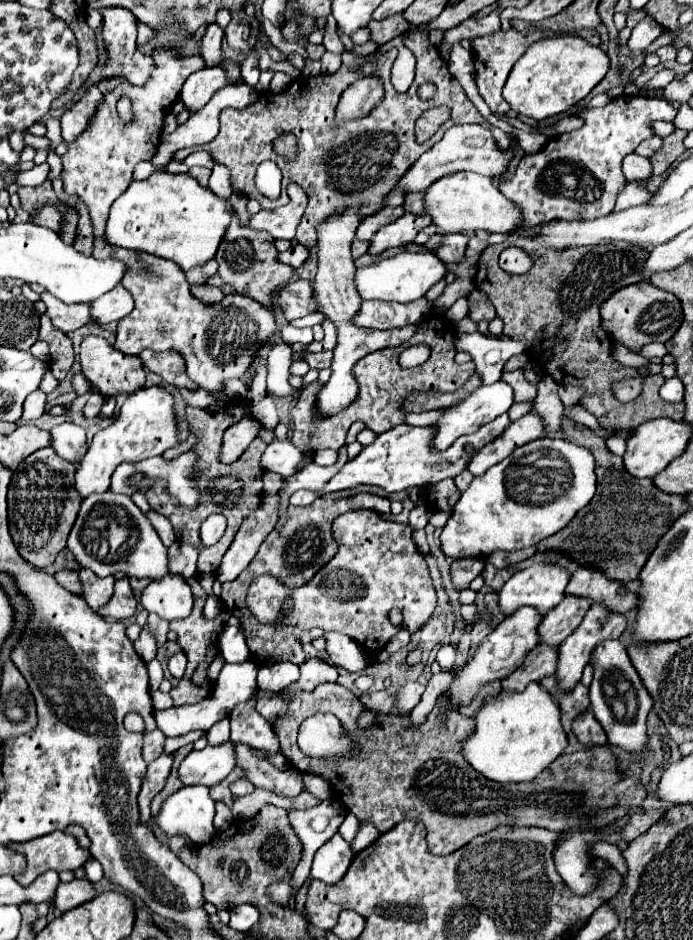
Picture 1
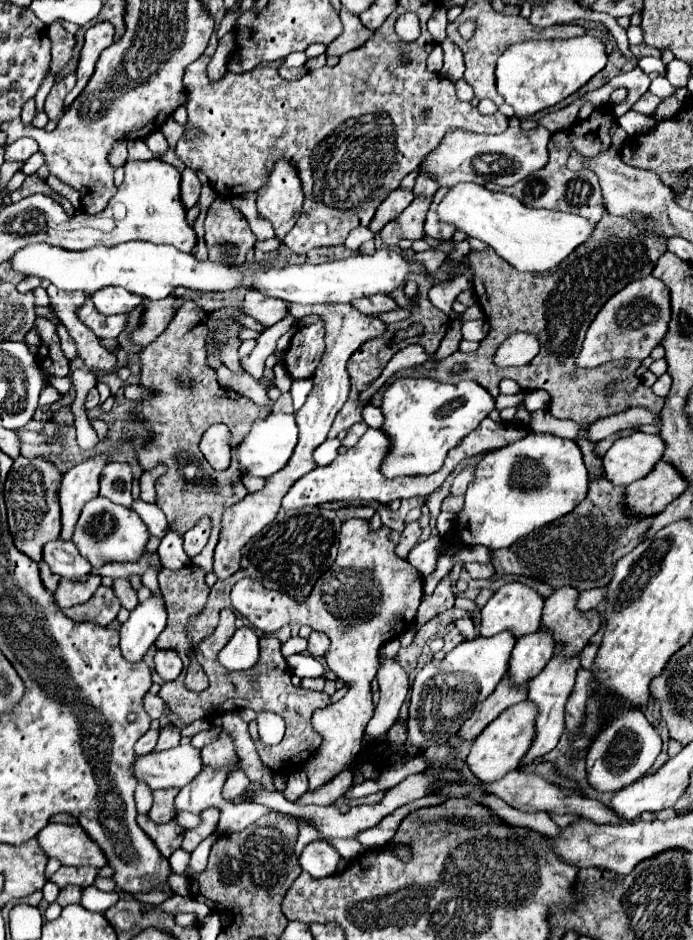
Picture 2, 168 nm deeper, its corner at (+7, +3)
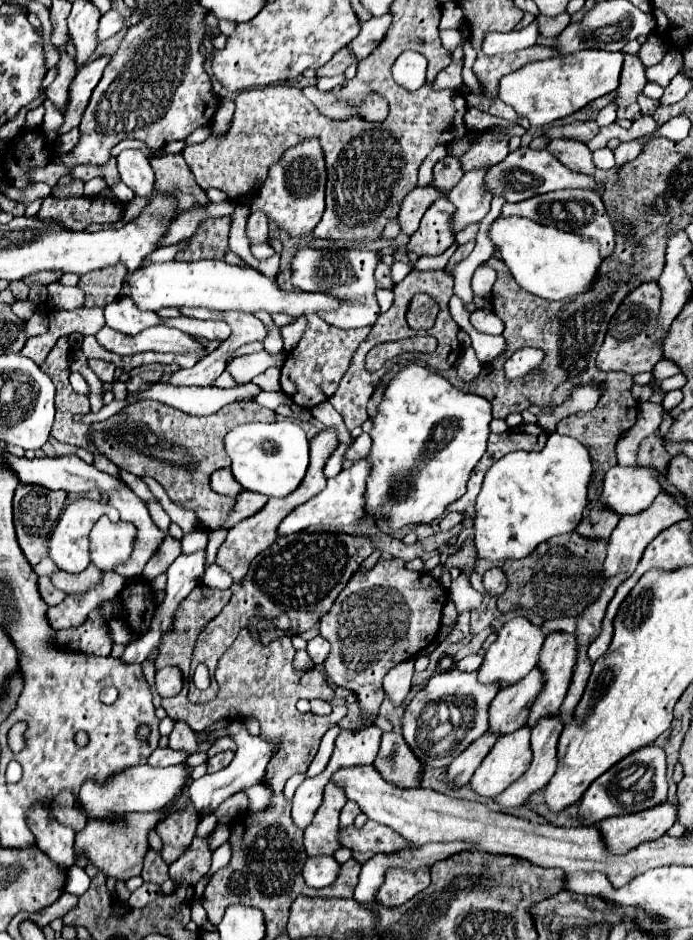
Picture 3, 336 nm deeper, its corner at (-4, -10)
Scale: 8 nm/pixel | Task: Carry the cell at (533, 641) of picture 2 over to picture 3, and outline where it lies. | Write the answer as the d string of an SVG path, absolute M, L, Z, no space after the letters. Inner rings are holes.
M533 669L519 685L511 685L511 689L501 689L497 697L489 705L489 733L501 737L525 727L527 709L539 695L539 671Z

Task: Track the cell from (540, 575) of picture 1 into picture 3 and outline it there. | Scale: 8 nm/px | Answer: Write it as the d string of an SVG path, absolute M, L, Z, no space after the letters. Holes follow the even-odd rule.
M513 617L501 627L501 631L497 633L497 641L485 651L483 663L477 669L477 681L483 685L497 685L499 689L521 681L537 665L543 641L545 637L537 625L529 623L525 617Z

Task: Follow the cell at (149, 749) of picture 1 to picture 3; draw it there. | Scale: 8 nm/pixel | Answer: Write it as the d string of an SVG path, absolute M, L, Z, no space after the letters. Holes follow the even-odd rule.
M155 749L149 757L149 763L155 765L155 767L169 767L169 765L179 765L179 763L185 763L185 759L189 757L189 753L185 751L175 751L175 749Z

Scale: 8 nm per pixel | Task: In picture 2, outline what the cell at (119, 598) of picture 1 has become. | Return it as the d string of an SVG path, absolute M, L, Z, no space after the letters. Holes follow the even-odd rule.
M100 586L98 592L92 596L92 600L84 602L84 604L78 604L78 606L72 606L72 608L66 608L64 614L70 616L72 620L78 620L78 622L96 622L100 626L108 626L120 612L120 600L116 598L114 590L112 588L106 588L106 586Z

